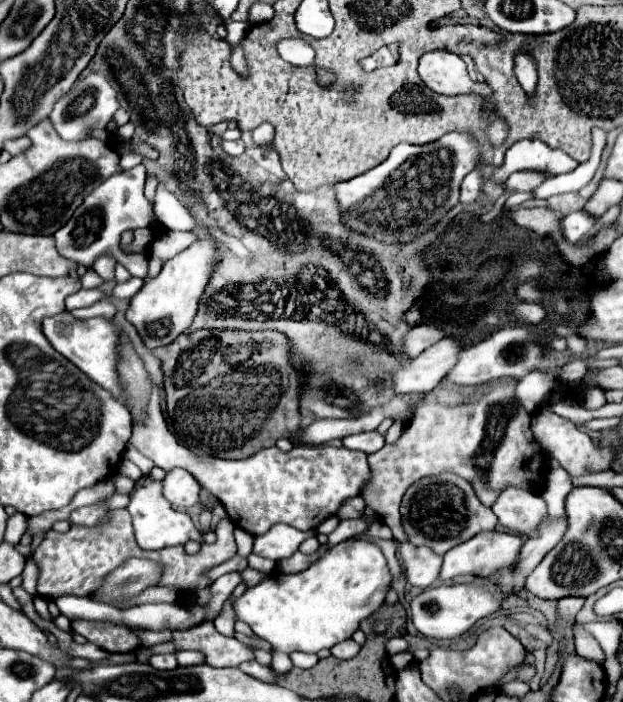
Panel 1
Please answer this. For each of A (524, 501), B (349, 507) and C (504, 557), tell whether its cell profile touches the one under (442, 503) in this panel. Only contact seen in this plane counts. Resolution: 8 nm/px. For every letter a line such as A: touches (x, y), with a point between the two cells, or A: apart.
A: touches (495, 515)
B: apart
C: touches (469, 539)

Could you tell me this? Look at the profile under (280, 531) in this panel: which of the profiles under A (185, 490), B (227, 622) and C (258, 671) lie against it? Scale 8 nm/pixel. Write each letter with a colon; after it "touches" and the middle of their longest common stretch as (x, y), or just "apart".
A: apart
B: apart
C: apart

